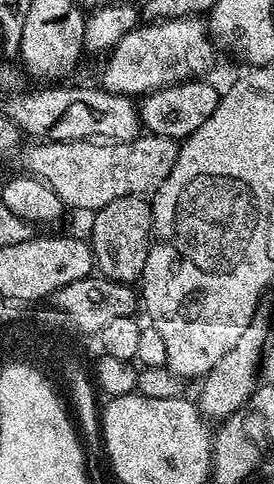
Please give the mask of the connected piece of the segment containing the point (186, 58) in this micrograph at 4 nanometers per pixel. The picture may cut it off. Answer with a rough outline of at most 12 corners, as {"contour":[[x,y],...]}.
{"contour":[[202,18],[144,22],[106,56],[101,87],[142,97],[206,76]]}

